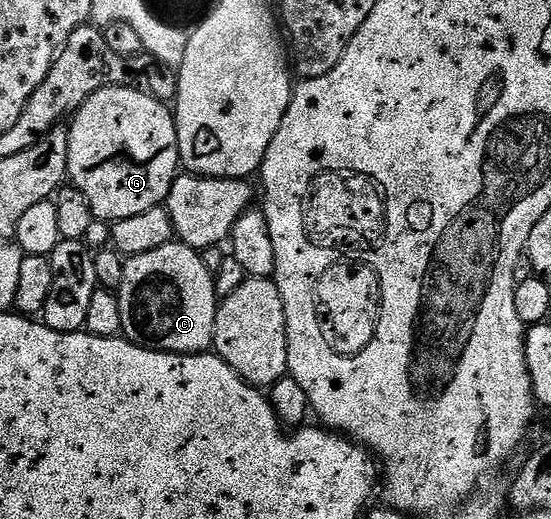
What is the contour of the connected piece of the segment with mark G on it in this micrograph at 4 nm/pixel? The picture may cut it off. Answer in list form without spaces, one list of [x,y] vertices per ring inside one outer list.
[[[112,85],[95,91],[79,111],[72,114],[69,130],[67,163],[68,180],[72,188],[87,195],[94,218],[106,223],[119,219],[131,219],[151,207],[164,205],[169,198],[173,181],[182,168],[180,149],[177,146],[177,129],[174,110],[168,104],[131,85]]]

